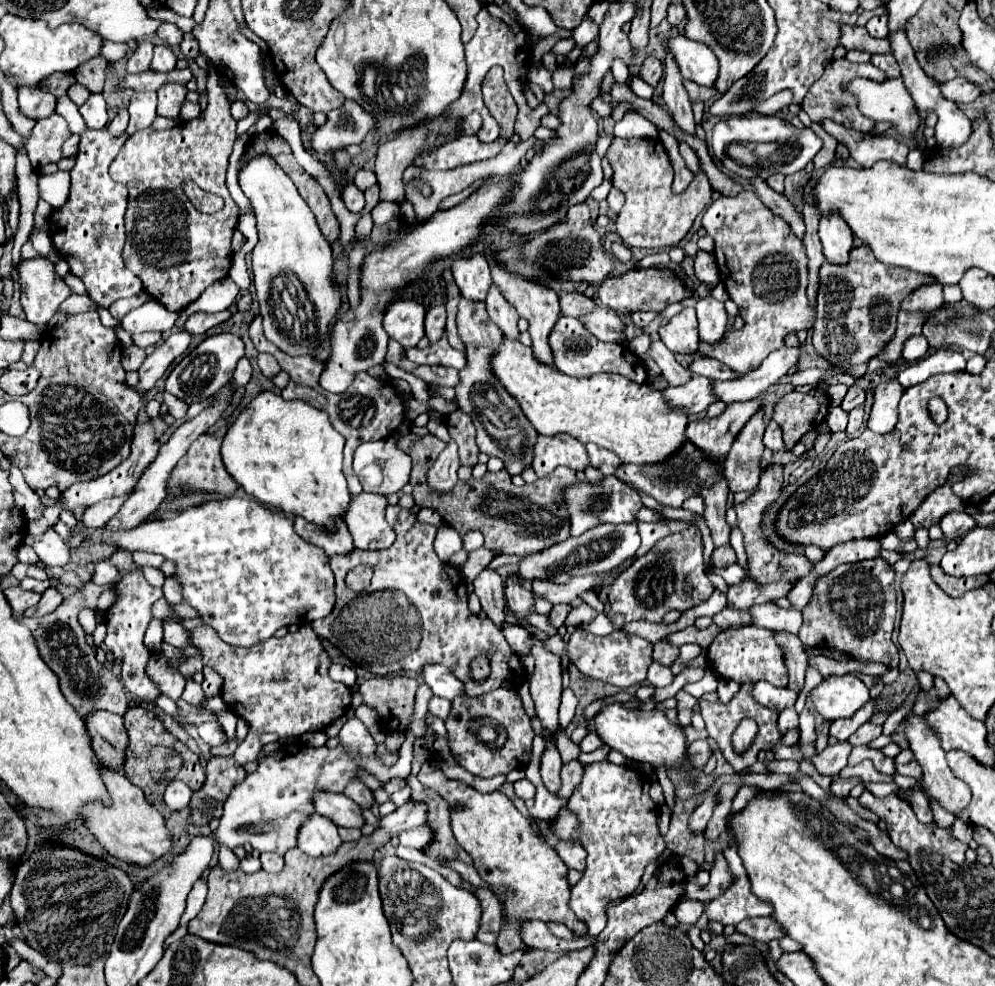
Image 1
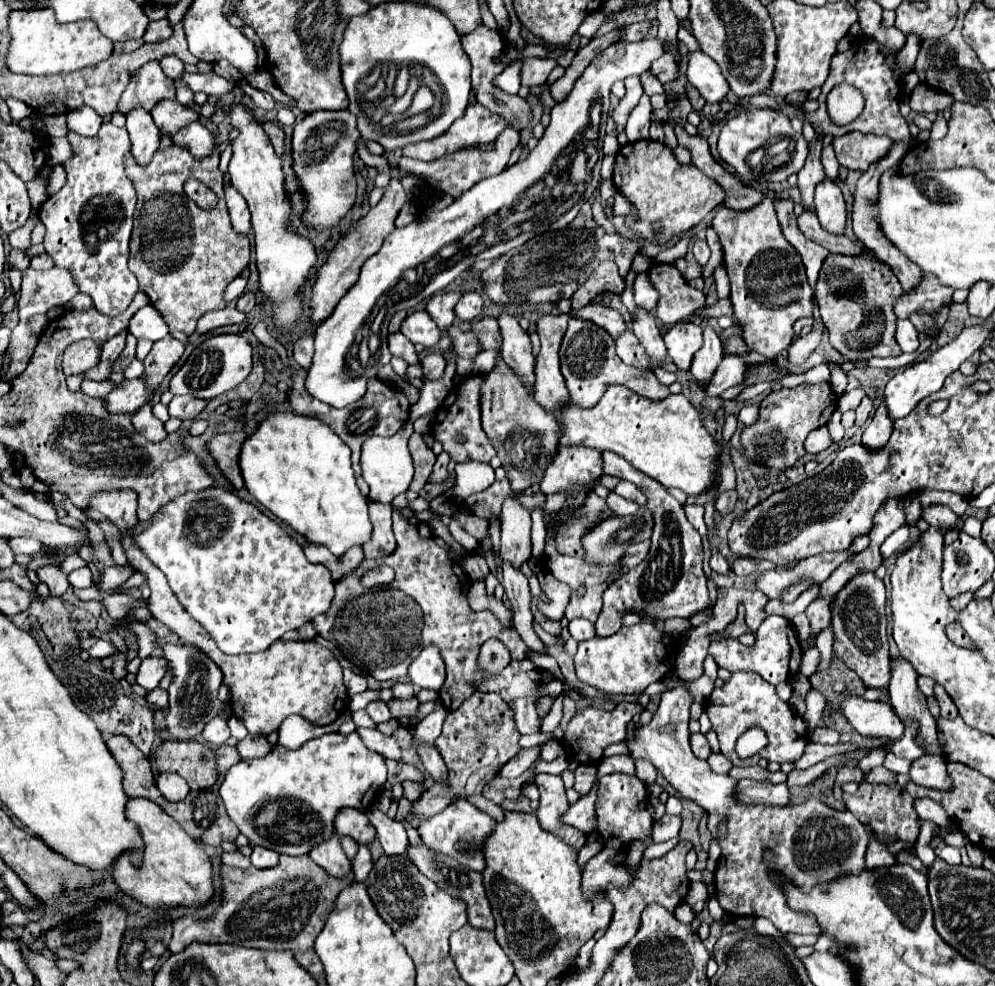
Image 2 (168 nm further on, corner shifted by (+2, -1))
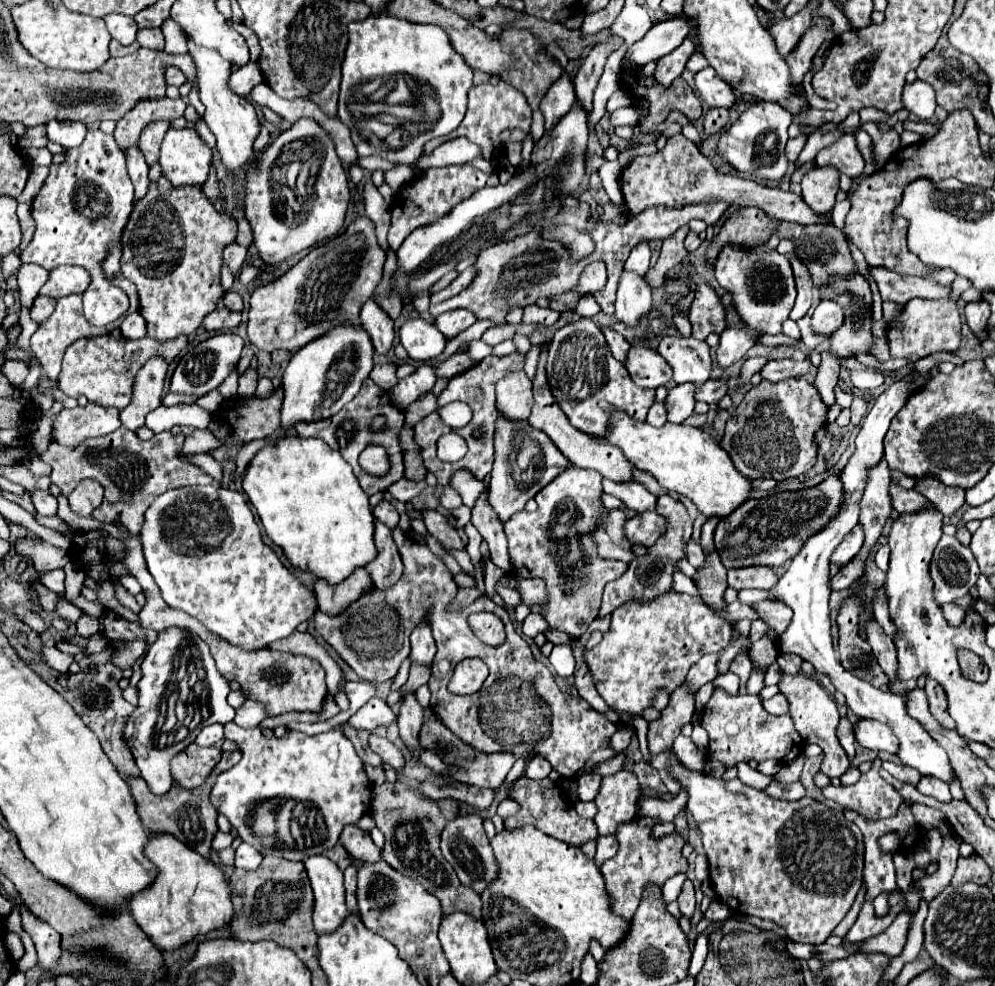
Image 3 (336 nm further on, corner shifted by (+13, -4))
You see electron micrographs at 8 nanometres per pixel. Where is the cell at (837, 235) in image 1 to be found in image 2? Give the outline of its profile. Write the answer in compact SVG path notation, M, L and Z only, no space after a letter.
M825 179L815 189L815 209L819 223L825 231L833 235L843 235L847 227L847 209L841 189L831 181Z

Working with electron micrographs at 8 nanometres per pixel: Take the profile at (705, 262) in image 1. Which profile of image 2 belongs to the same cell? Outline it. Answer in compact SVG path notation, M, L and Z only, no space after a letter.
M695 239L695 243L693 243L693 255L695 255L695 261L697 261L701 267L707 265L707 261L709 261L709 247L707 247L707 243Z

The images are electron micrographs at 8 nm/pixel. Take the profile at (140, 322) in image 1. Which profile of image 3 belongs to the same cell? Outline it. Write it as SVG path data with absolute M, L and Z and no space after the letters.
M140 312L128 314L120 324L124 338L144 338L146 336L146 322Z

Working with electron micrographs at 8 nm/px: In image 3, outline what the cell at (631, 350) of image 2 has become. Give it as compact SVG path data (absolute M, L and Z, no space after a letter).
M632 346L626 360L626 370L638 386L658 388L672 382L670 364L656 350L646 346Z

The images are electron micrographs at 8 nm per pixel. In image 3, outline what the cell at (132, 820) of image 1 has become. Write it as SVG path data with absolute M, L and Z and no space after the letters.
M158 834L150 838L146 846L146 856L158 868L158 878L146 890L136 894L128 908L142 932L160 950L174 952L200 934L208 934L232 922L234 906L228 876L208 858L194 850L188 850L170 834Z

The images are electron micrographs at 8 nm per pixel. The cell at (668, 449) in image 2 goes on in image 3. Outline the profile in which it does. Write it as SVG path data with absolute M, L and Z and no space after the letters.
M614 412L610 424L606 442L618 446L636 468L650 472L662 488L688 496L706 518L726 518L742 502L750 500L752 482L734 468L728 452L702 428L672 422L654 428L624 412Z

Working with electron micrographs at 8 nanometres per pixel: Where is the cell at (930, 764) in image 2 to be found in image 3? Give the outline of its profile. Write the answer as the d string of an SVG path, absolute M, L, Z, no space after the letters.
M924 776L924 778L918 782L916 788L918 788L922 794L926 794L926 796L936 798L938 802L952 802L948 784L942 782L942 780L938 780L938 778L928 778L928 776Z

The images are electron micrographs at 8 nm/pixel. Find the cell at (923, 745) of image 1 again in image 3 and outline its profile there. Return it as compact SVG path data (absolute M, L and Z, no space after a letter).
M870 618L866 622L866 636L868 644L872 646L872 652L882 666L882 670L888 674L890 682L896 678L896 668L898 668L898 658L896 658L896 646L892 638L888 638L882 630L882 626L876 622L876 618Z

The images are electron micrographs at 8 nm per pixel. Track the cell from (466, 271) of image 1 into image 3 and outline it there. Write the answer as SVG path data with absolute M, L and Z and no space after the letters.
M450 310L450 312L440 314L440 316L434 320L434 326L446 336L446 340L452 340L452 338L456 338L462 330L470 328L474 322L476 322L476 316L470 314L468 310Z

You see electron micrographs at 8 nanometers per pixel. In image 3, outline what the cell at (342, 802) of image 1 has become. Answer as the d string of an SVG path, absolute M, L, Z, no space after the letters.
M346 826L342 836L340 836L340 844L348 850L348 854L356 860L362 862L378 862L380 860L380 848L372 842L370 834L360 830L358 826Z

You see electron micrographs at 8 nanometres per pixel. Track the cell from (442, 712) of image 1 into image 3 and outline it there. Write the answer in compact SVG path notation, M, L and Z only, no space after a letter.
M372 698L370 702L366 702L350 720L348 724L356 730L376 730L378 726L390 726L396 720L396 714L392 712L392 708L380 700L380 698Z

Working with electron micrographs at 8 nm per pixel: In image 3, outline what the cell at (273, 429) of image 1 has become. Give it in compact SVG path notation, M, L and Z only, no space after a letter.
M286 436L286 438L282 438L282 440L268 440L268 444L254 456L252 464L248 466L242 484L244 484L244 492L248 494L252 506L256 508L256 514L260 516L260 520L262 520L262 524L264 524L264 530L266 530L268 538L270 538L276 546L280 546L280 548L284 550L286 558L290 560L290 564L292 564L294 568L298 568L298 570L302 570L302 572L310 572L314 578L326 580L328 584L334 586L334 584L346 580L356 568L364 568L366 564L370 564L372 558L376 556L376 546L374 546L374 514L372 514L372 506L370 506L370 502L368 502L368 494L360 488L358 480L356 480L354 474L352 474L350 464L348 464L346 460L342 460L342 456L338 454L338 450L326 446L326 442L320 442L318 438L308 438L308 440L304 440L304 438L298 438L298 436Z

